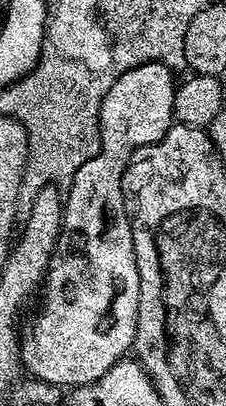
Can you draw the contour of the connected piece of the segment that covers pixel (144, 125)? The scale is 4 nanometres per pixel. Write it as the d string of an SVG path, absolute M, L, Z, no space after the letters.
M145 62L124 72L124 76L120 76L120 80L108 88L108 96L104 96L100 104L98 154L92 156L92 160L84 160L68 183L70 191L64 194L62 207L62 233L58 236L54 257L50 259L50 267L40 287L42 315L31 324L30 338L23 337L20 342L20 357L25 373L30 373L37 381L59 388L87 386L100 380L108 368L131 353L138 327L140 272L136 268L136 252L126 196L122 192L122 177L131 156L140 148L159 142L175 121L174 78L175 71L163 62Z

